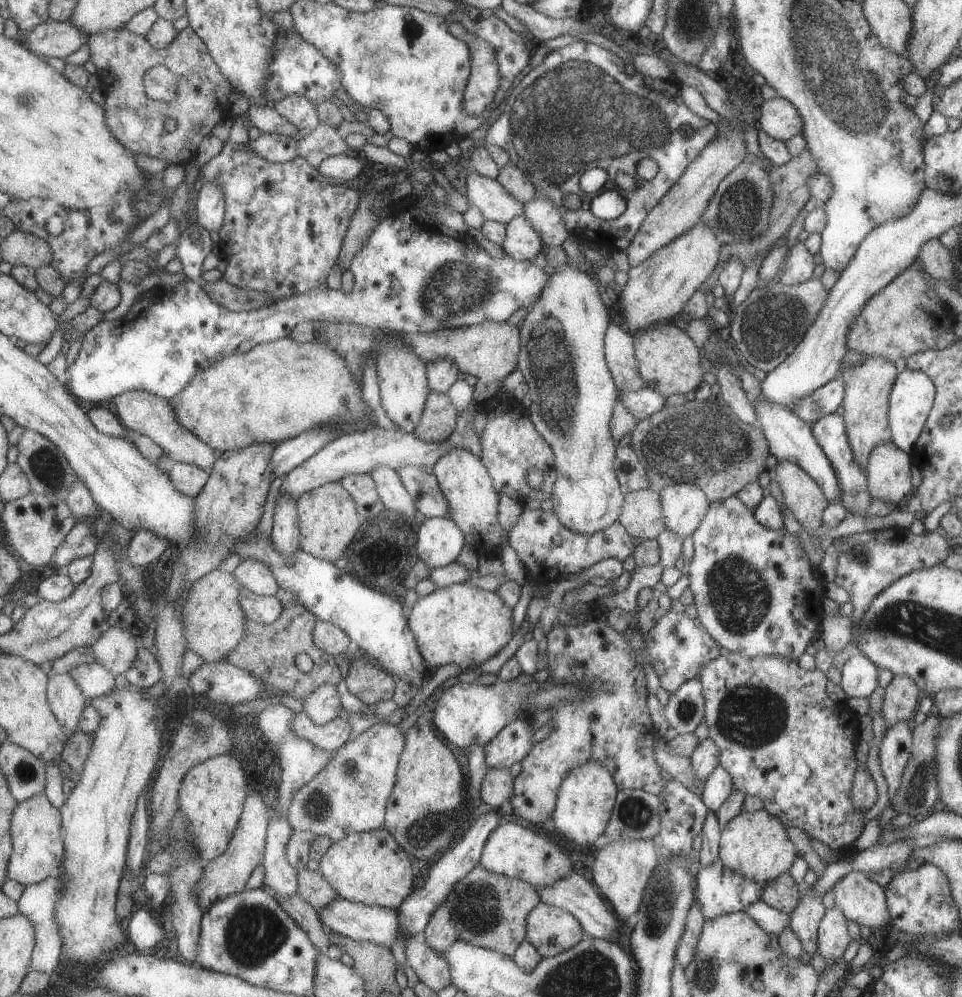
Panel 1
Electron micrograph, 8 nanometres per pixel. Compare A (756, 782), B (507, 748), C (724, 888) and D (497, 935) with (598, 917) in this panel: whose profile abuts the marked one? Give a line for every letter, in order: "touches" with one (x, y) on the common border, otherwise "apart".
A: apart
B: apart
C: apart
D: touches (537, 894)

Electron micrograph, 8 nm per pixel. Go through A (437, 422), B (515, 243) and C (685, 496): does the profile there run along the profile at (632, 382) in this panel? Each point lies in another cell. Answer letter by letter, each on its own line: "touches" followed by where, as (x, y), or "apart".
A: apart
B: apart
C: apart

